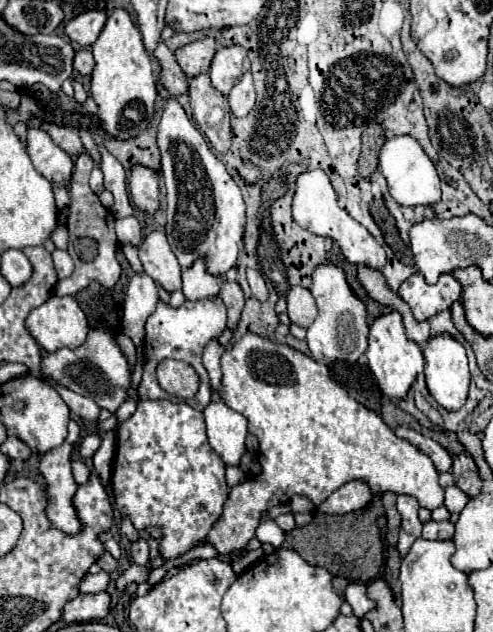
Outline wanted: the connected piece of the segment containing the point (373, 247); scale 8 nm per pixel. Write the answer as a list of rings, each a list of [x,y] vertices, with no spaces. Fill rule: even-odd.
[[[313,169],[313,171],[305,171],[305,173],[297,175],[295,195],[293,195],[293,219],[303,229],[307,229],[307,231],[311,231],[315,235],[331,237],[341,247],[341,253],[345,255],[345,259],[349,263],[381,269],[385,265],[385,261],[387,261],[385,249],[377,243],[377,239],[359,221],[355,221],[347,213],[347,209],[339,207],[337,193],[335,193],[335,189],[331,185],[329,175],[323,169]]]

